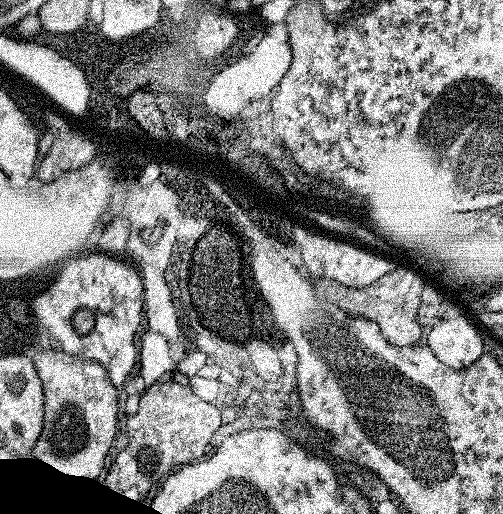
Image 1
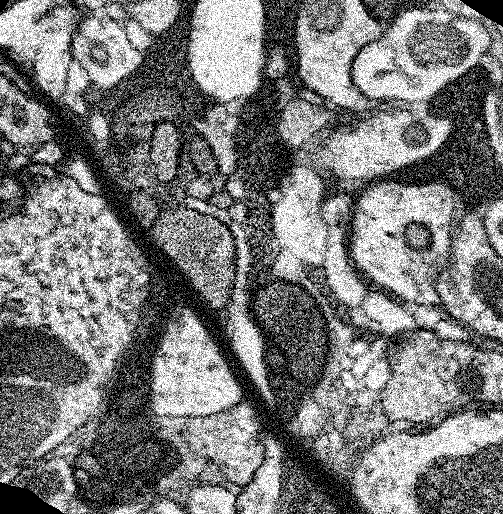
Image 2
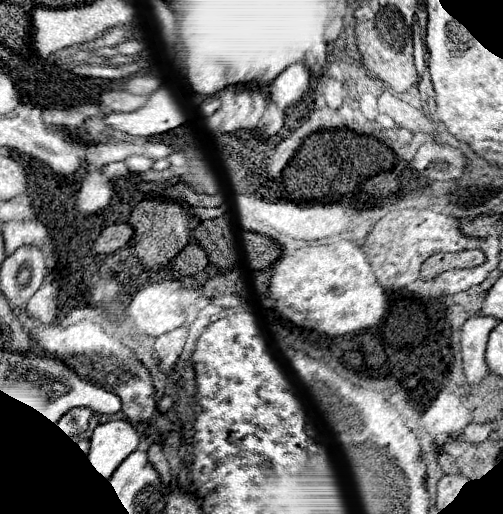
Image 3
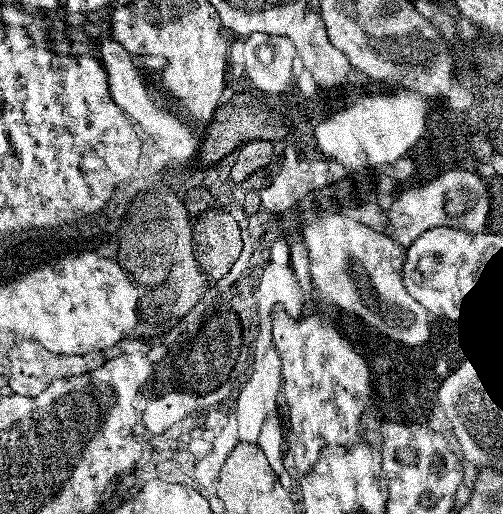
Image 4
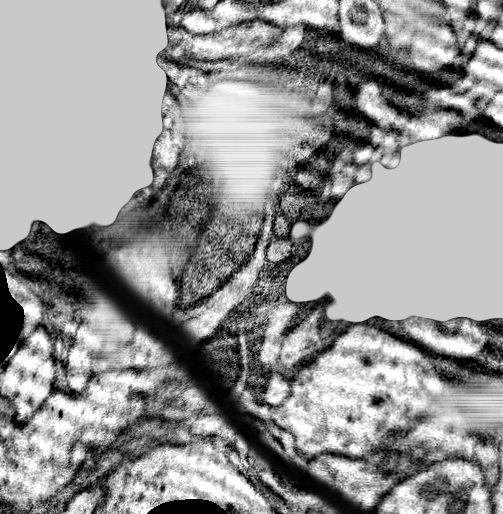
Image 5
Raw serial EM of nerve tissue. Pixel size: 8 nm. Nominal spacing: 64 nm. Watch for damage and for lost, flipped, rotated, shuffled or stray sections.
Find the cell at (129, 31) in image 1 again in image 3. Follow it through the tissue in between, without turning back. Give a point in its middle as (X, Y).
(21, 274)

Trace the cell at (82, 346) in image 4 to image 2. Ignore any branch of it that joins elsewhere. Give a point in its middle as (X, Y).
(208, 349)

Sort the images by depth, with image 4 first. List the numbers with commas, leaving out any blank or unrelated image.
4, 1, 2, 5, 3

